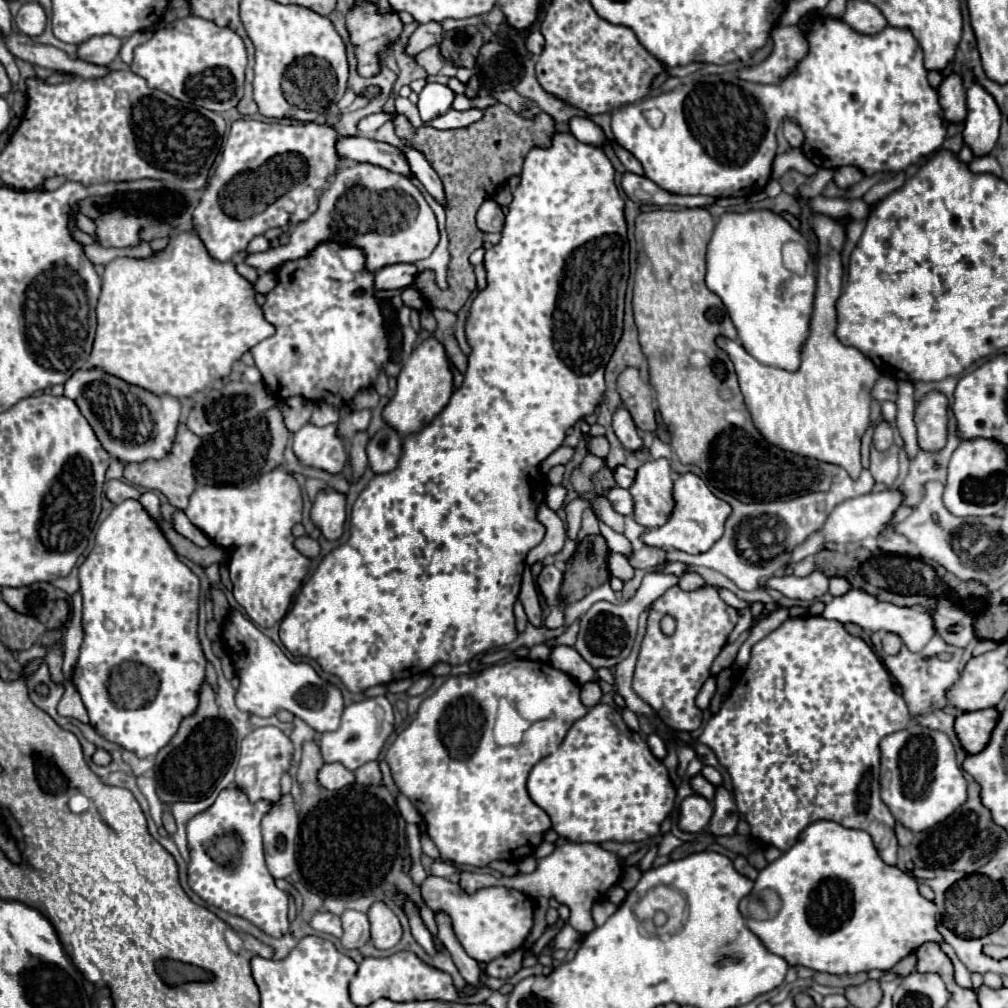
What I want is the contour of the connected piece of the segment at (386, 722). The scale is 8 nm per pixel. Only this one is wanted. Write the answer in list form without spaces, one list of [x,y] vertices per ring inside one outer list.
[[[373,697],[373,699],[363,699],[357,703],[351,703],[345,707],[341,725],[337,731],[323,733],[319,739],[319,747],[323,753],[325,763],[341,763],[349,771],[359,769],[367,761],[375,761],[387,741],[387,737],[393,733],[393,707],[387,701],[387,697]]]

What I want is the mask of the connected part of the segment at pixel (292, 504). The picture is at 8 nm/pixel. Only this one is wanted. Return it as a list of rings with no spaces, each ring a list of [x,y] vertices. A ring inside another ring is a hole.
[[[279,467],[245,489],[197,487],[185,513],[217,545],[233,547],[229,561],[233,595],[249,619],[263,629],[281,621],[311,565],[293,547],[291,527],[301,521],[303,513],[303,499],[295,477]]]

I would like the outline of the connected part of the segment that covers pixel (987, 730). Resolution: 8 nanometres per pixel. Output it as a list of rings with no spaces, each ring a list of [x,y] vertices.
[[[981,709],[981,711],[969,711],[961,713],[955,719],[955,731],[969,755],[979,753],[989,743],[989,735],[995,729],[999,721],[997,709]]]

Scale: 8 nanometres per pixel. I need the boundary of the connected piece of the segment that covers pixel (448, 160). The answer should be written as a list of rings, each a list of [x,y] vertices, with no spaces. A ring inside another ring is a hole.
[[[501,103],[487,107],[483,117],[471,123],[469,127],[441,131],[423,125],[421,129],[411,127],[407,133],[401,133],[401,139],[405,139],[411,147],[423,153],[423,157],[441,177],[447,193],[445,211],[447,211],[447,233],[449,233],[449,253],[451,253],[449,291],[439,291],[439,295],[433,295],[429,287],[423,287],[421,295],[425,297],[427,305],[457,313],[467,303],[469,295],[477,289],[469,255],[483,245],[483,231],[479,231],[479,227],[475,225],[475,213],[479,205],[487,197],[491,197],[489,189],[497,189],[509,177],[521,173],[525,155],[533,147],[549,149],[553,135],[555,135],[555,121],[551,115],[539,113],[527,119]]]

